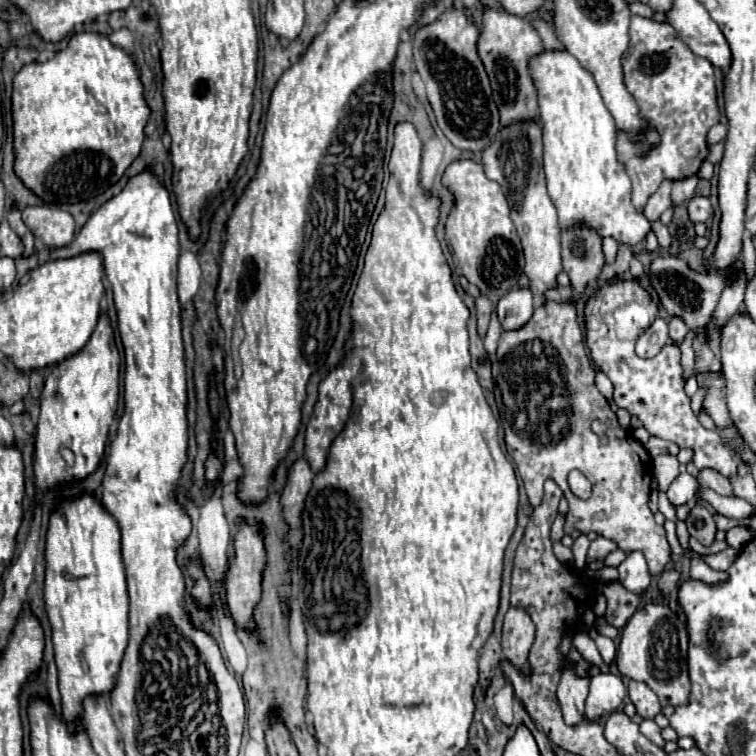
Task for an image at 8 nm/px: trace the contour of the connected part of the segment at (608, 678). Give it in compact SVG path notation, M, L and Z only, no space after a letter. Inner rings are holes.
M599 673L591 677L589 695L585 701L587 719L603 719L613 713L625 699L627 691L621 677L613 673Z

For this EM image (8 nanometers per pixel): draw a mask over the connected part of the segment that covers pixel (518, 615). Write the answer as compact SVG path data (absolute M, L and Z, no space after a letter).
M511 607L503 621L503 655L509 663L513 663L523 675L529 675L529 649L533 645L535 627L531 617L519 609Z

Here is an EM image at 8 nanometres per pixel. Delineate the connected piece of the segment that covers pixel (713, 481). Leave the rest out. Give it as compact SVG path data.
M701 469L697 475L697 481L701 487L709 487L709 489L717 491L719 495L727 495L727 497L733 495L729 479L725 479L721 473L717 473L713 469Z

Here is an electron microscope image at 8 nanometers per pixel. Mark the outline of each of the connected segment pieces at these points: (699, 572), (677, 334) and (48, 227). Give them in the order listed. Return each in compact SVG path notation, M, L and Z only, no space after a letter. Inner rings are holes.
M691 559L691 577L705 583L719 583L727 579L727 573L711 569L703 559Z
M669 319L669 337L675 339L677 343L681 343L685 335L687 335L685 323L681 323L681 319Z
M35 205L25 207L21 211L25 225L33 231L33 235L49 249L65 247L73 241L75 221L73 217L53 205Z

